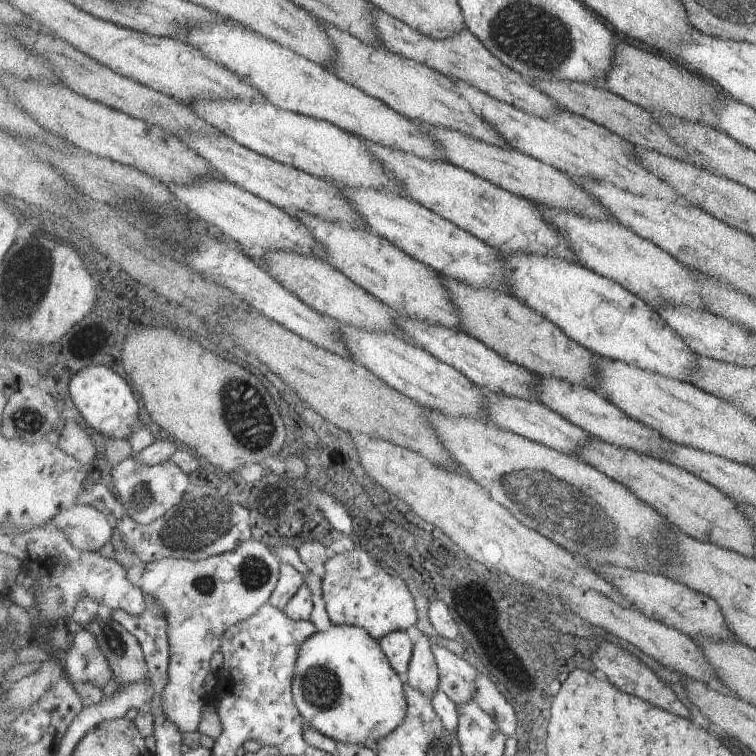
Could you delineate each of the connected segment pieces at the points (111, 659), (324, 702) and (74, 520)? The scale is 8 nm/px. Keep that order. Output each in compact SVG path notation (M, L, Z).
M111 617L94 619L87 627L97 640L120 688L149 679L146 657L138 639Z
M332 624L326 632L311 636L300 649L293 689L295 705L307 726L344 744L377 745L397 731L407 717L406 683L391 667L380 642L362 627Z
M75 505L49 524L62 529L68 540L83 553L96 553L115 536L111 517L90 505Z

